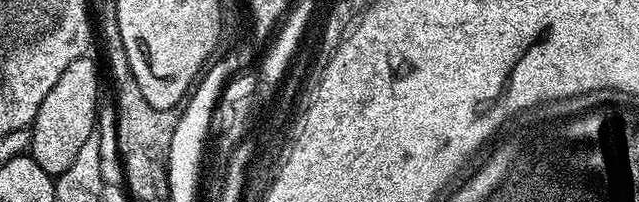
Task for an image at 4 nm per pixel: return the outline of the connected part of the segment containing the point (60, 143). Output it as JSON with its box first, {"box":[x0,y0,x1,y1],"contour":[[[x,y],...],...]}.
{"box":[29,56,99,176],"contour":[[[84,56],[73,60],[65,72],[61,72],[61,77],[57,79],[57,84],[49,88],[49,96],[41,100],[41,108],[37,108],[37,116],[31,123],[31,148],[29,156],[46,174],[58,176],[73,164],[73,159],[77,157],[77,151],[85,145],[85,140],[89,140],[89,134],[93,132],[97,125],[97,115],[99,108],[99,70],[95,67],[95,62],[91,56]]]}

